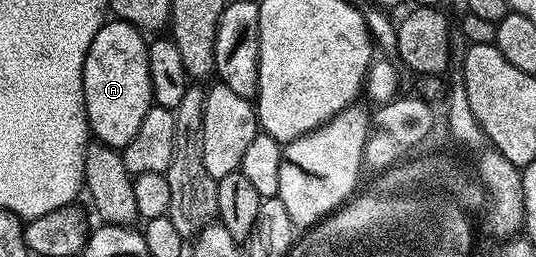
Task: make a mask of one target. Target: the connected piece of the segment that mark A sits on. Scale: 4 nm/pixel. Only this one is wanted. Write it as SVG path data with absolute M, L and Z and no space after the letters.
M109 19L94 34L90 50L86 54L82 82L84 105L88 115L88 127L97 141L108 147L122 150L138 134L142 118L152 107L148 44L145 33L124 20Z

